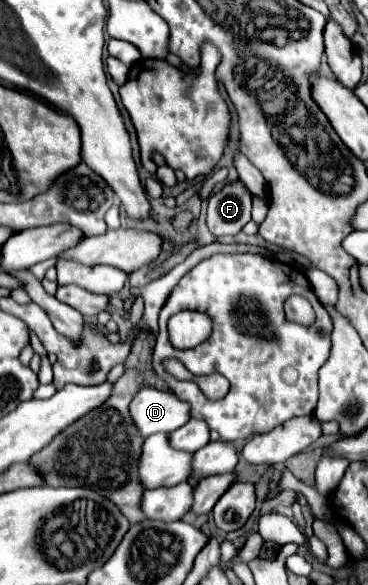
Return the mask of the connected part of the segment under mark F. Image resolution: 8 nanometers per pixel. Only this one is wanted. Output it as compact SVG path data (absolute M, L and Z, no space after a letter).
M226 183L208 197L206 225L214 237L234 237L250 221L250 209L250 191L242 183Z

